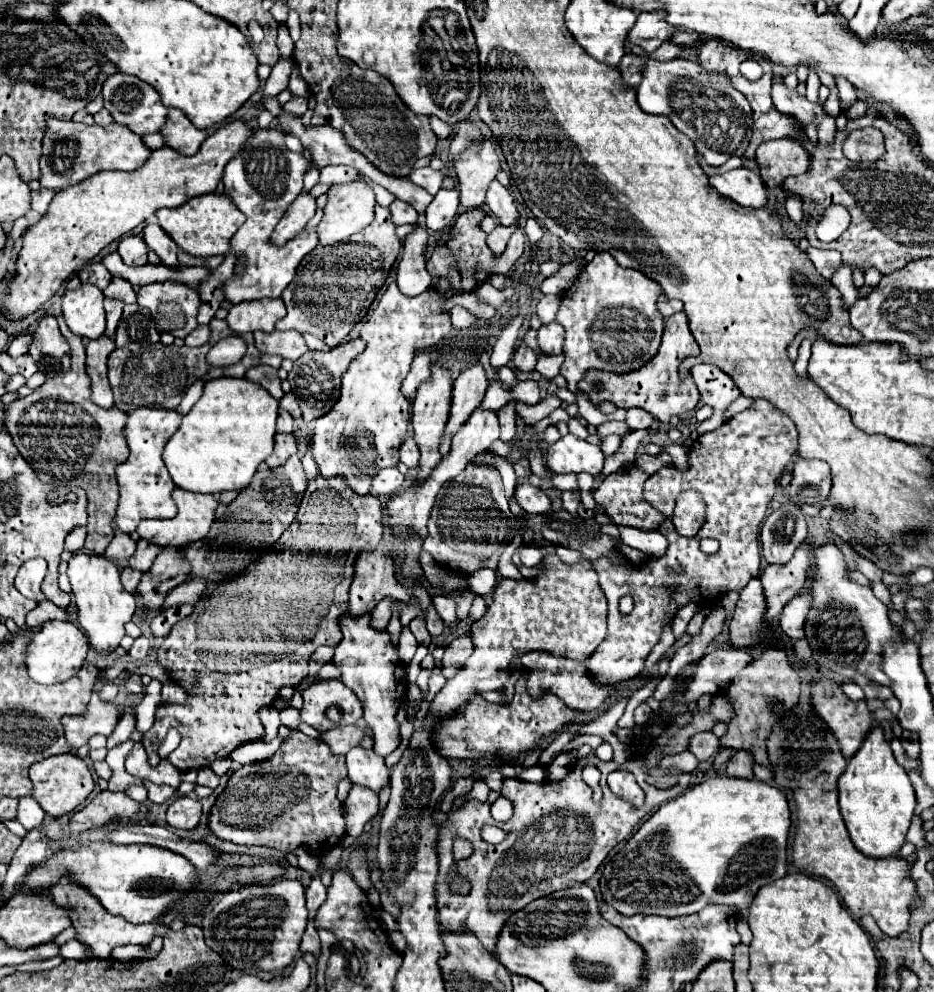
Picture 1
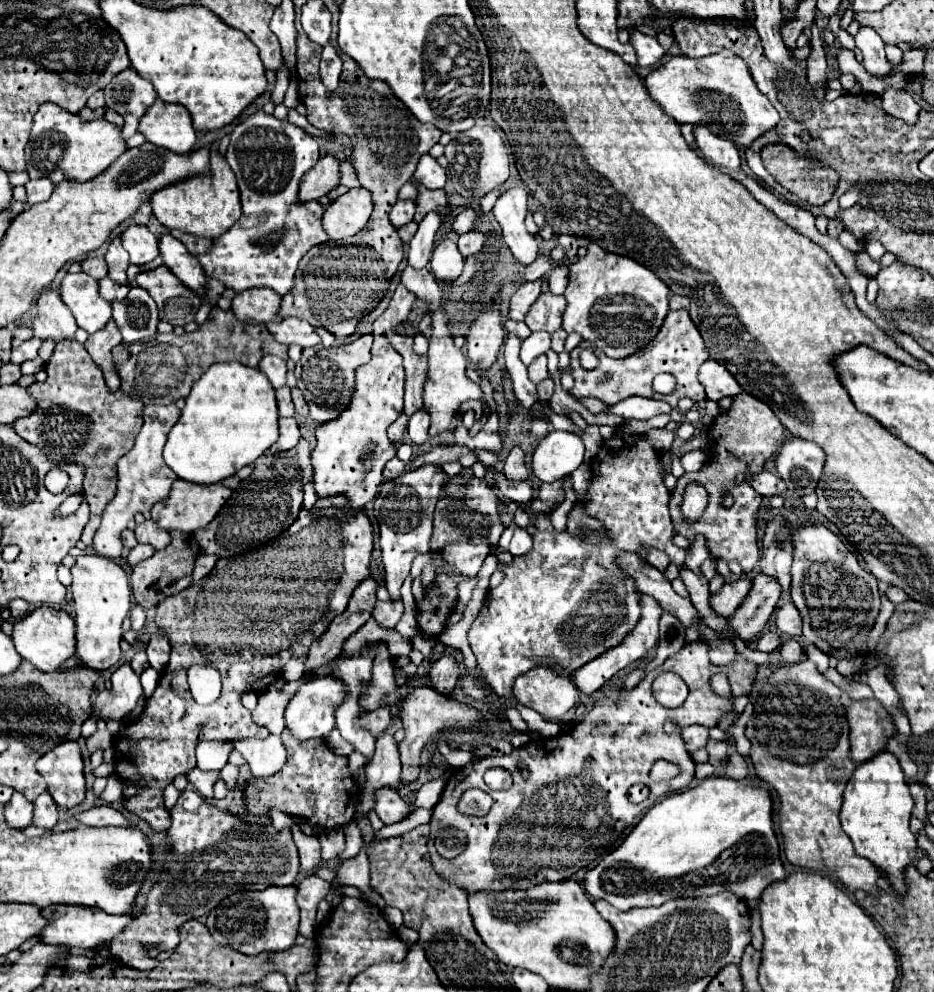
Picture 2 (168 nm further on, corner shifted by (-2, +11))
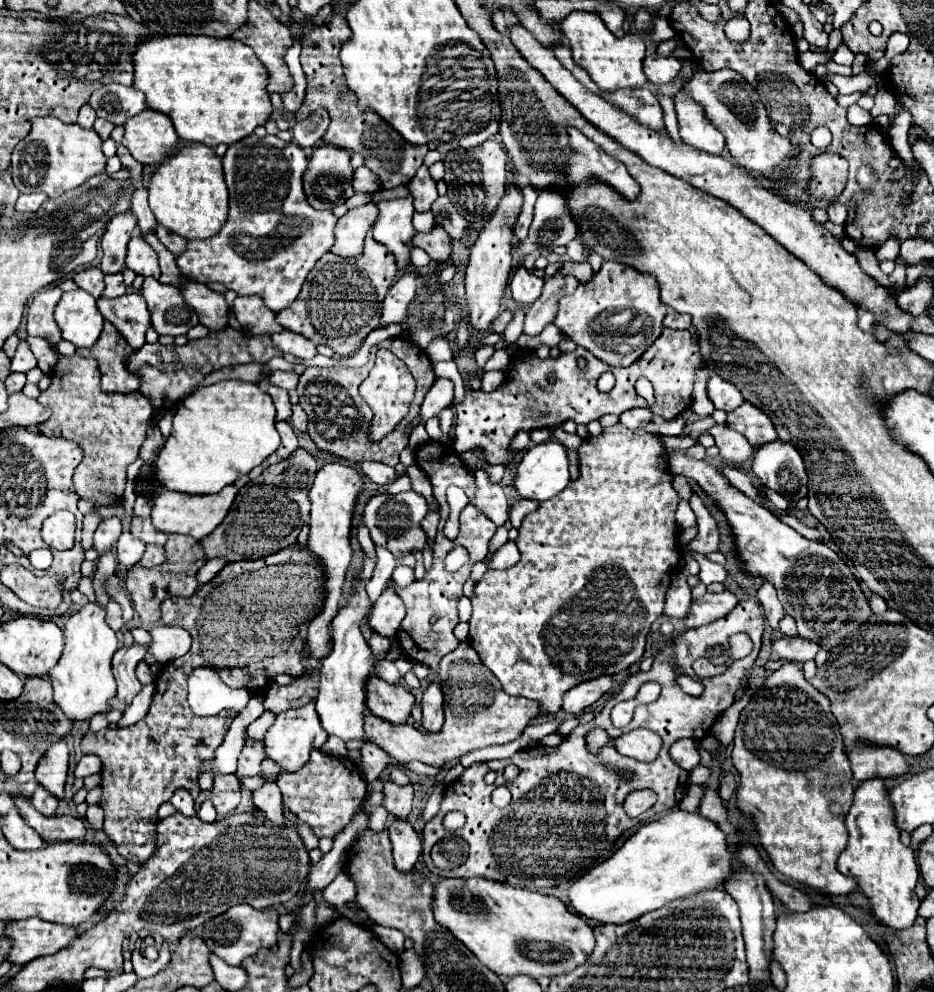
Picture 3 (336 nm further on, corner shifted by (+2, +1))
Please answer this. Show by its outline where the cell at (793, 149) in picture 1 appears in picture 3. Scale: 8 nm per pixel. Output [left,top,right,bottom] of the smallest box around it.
[807,152,847,202]

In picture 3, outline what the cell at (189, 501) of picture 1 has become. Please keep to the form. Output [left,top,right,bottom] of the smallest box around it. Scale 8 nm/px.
[151,486,237,540]

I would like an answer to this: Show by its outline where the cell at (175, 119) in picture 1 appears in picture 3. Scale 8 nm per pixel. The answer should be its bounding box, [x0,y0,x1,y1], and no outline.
[123,108,179,164]

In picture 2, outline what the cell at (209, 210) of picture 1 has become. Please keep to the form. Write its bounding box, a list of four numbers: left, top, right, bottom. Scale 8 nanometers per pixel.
[151,142,241,238]

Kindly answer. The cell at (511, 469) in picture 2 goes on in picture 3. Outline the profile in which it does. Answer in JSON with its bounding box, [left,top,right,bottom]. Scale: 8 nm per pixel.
[509,498,539,528]

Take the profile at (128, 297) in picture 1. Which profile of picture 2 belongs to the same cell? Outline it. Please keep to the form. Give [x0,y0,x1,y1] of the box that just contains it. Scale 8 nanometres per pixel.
[105,236,129,282]

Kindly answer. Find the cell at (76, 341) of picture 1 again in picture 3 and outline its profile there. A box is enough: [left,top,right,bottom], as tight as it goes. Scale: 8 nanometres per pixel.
[39,346,153,550]

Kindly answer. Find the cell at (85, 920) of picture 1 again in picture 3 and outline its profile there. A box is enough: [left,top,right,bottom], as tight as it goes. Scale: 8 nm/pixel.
[7,918,81,966]

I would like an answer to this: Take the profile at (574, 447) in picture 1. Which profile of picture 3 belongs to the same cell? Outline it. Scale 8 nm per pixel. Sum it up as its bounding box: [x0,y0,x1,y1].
[515,440,569,500]

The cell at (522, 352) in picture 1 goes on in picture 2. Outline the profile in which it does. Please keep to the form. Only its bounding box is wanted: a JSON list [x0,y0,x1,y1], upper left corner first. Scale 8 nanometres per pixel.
[505,319,531,340]

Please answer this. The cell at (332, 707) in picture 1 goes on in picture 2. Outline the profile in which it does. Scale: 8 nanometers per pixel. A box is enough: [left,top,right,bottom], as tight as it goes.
[285,676,347,740]

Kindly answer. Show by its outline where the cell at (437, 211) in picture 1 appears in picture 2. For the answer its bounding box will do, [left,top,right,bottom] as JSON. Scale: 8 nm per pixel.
[407,212,443,270]

